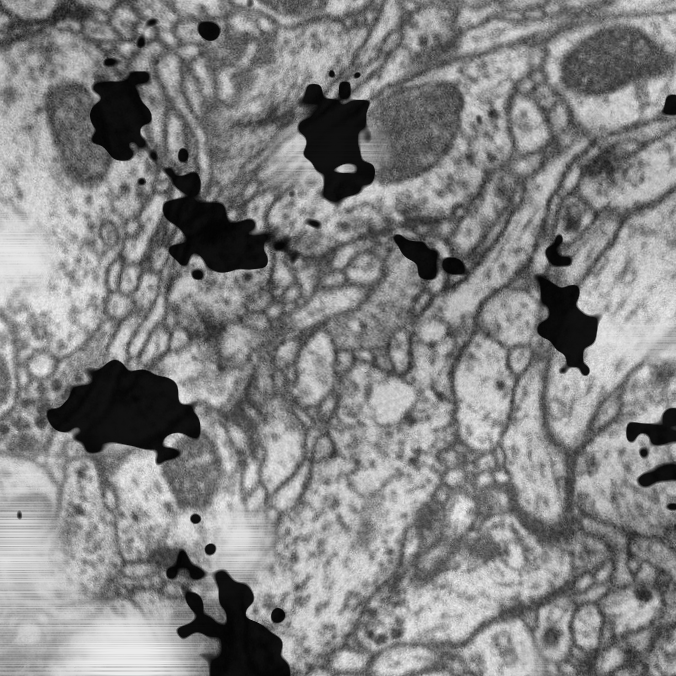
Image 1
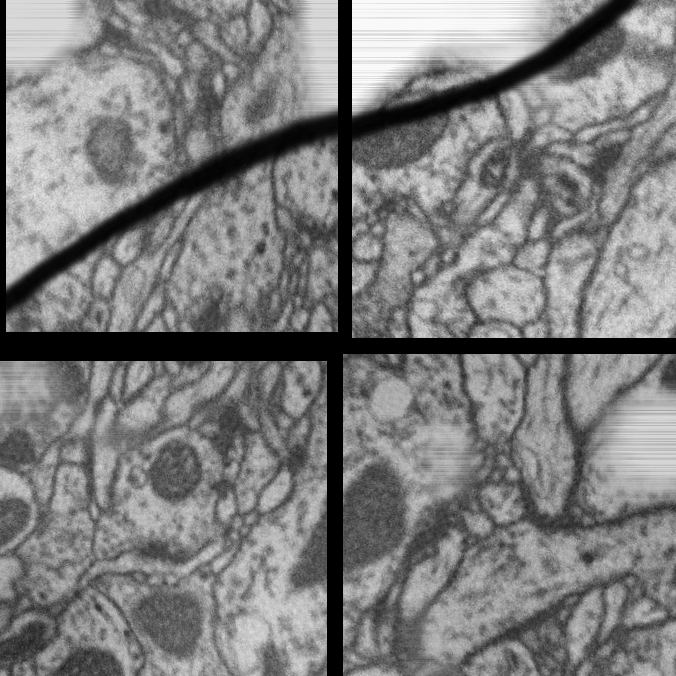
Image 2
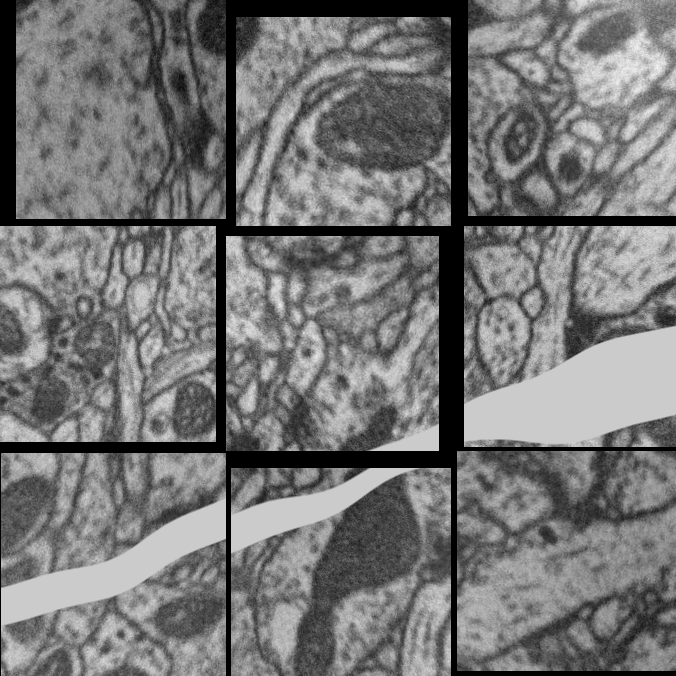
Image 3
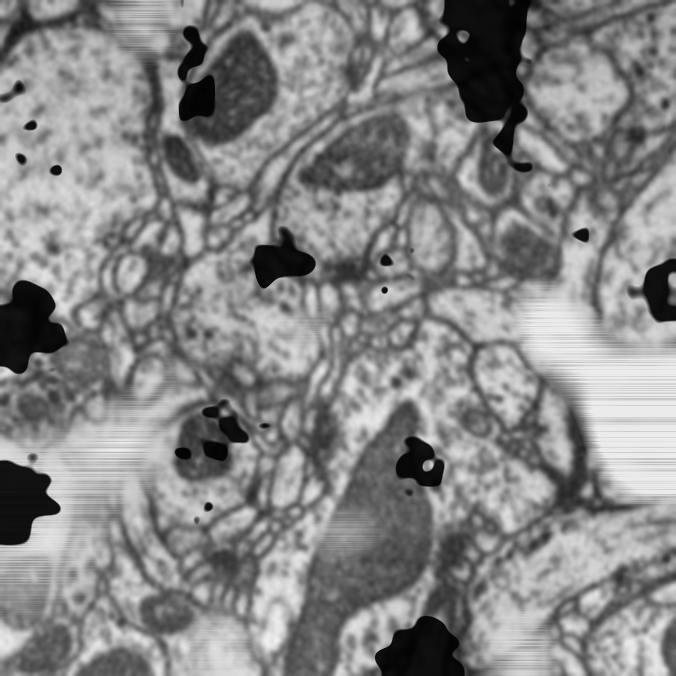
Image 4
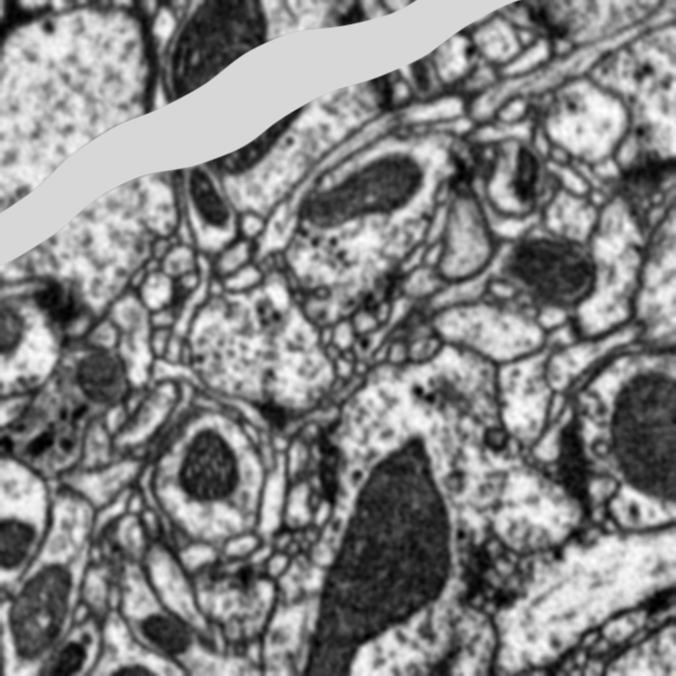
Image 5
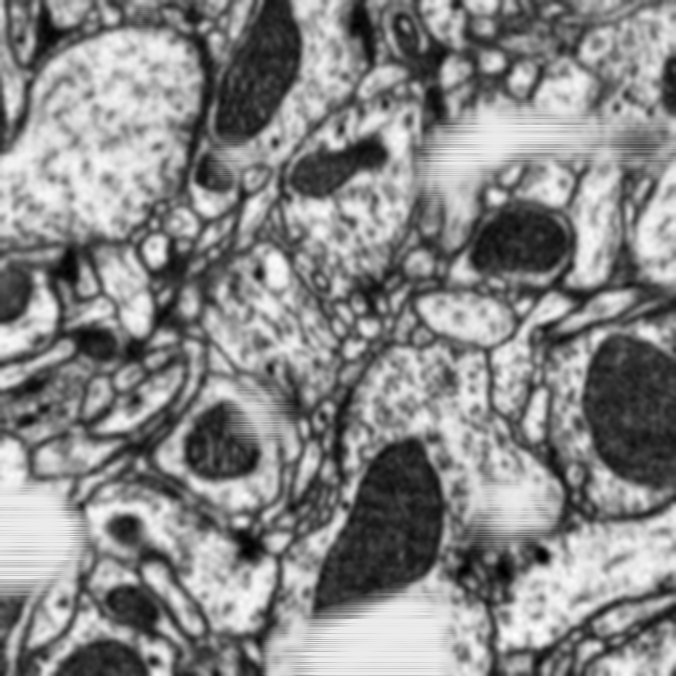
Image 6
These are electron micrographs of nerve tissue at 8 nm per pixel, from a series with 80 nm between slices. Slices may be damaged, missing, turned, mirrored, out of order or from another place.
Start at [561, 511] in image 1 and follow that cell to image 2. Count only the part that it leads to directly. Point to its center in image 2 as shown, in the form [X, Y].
[544, 449]

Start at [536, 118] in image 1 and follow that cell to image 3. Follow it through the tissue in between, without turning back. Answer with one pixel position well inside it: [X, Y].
[532, 71]

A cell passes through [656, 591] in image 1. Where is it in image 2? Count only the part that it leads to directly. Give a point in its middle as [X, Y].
[639, 614]

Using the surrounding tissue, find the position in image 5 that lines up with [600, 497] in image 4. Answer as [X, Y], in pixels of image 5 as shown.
[613, 521]

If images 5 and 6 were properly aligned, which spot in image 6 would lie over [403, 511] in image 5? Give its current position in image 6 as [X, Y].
[401, 489]

